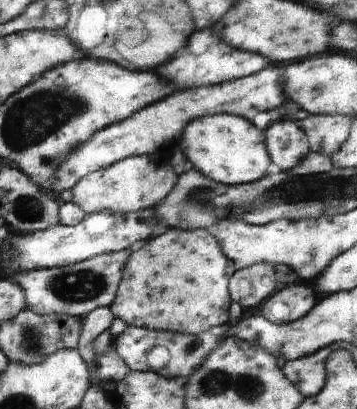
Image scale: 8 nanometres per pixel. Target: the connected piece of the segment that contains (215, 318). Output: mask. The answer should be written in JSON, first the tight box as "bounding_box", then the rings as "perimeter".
{"bounding_box":[108,228,235,334],"perimeter":[[[169,228],[164,234],[153,236],[149,241],[138,245],[130,256],[127,278],[122,278],[123,286],[118,286],[119,298],[115,298],[115,306],[108,306],[115,318],[120,318],[131,326],[189,334],[197,334],[201,330],[209,331],[213,326],[227,323],[231,306],[229,278],[235,274],[235,265],[226,257],[222,248],[219,248],[218,240],[211,236],[210,231]]]}

